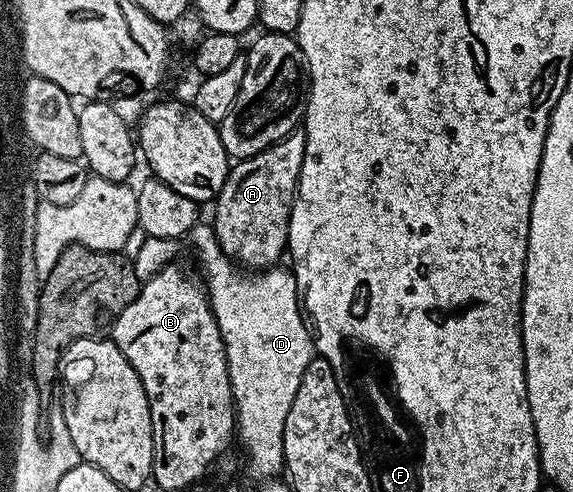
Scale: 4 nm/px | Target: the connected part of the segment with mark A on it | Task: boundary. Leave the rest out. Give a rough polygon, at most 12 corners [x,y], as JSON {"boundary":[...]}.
{"boundary":[[305,133],[230,166],[211,226],[242,268],[282,262]]}

